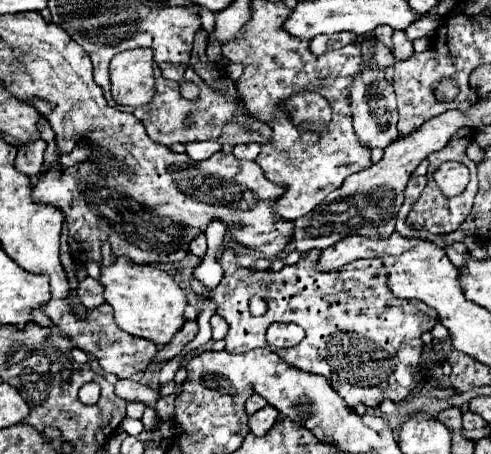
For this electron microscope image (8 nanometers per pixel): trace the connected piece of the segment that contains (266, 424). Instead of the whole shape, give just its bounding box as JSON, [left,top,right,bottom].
[247,404,279,436]

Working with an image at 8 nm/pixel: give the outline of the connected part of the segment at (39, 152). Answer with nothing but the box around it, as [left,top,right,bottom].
[15,138,45,176]

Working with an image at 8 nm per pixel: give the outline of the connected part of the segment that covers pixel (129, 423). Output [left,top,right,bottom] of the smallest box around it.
[121,418,143,436]

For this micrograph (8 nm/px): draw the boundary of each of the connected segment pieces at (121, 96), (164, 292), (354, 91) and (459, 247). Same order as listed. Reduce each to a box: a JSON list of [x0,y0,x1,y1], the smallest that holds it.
[[111,48,155,106],[101,244,187,344],[351,66,397,150],[443,242,469,266]]

